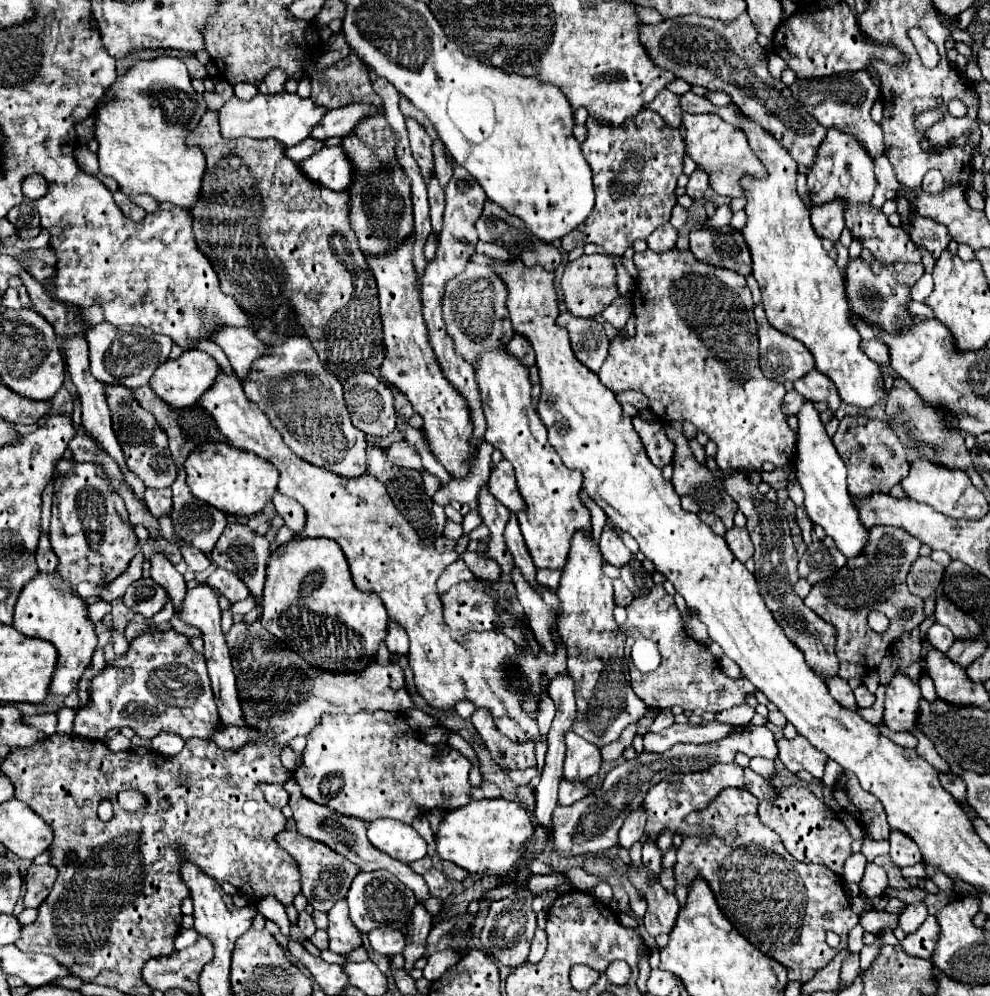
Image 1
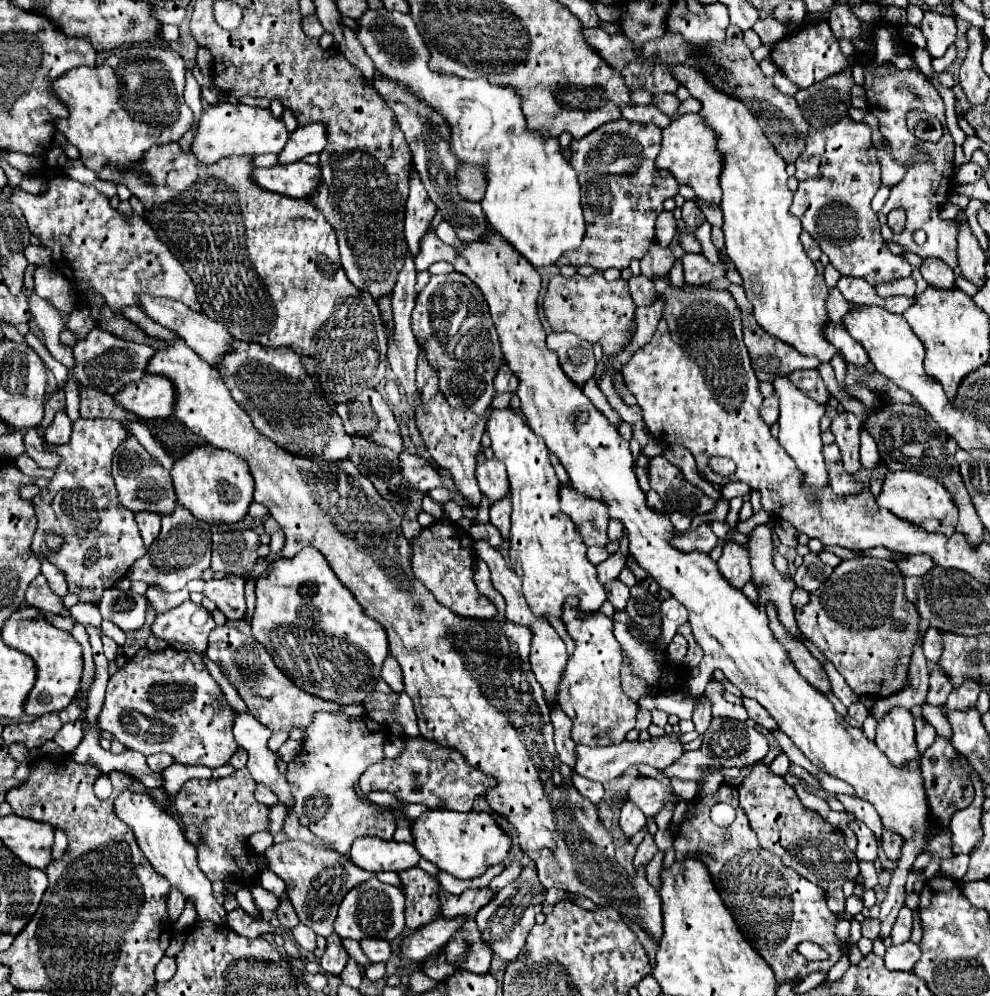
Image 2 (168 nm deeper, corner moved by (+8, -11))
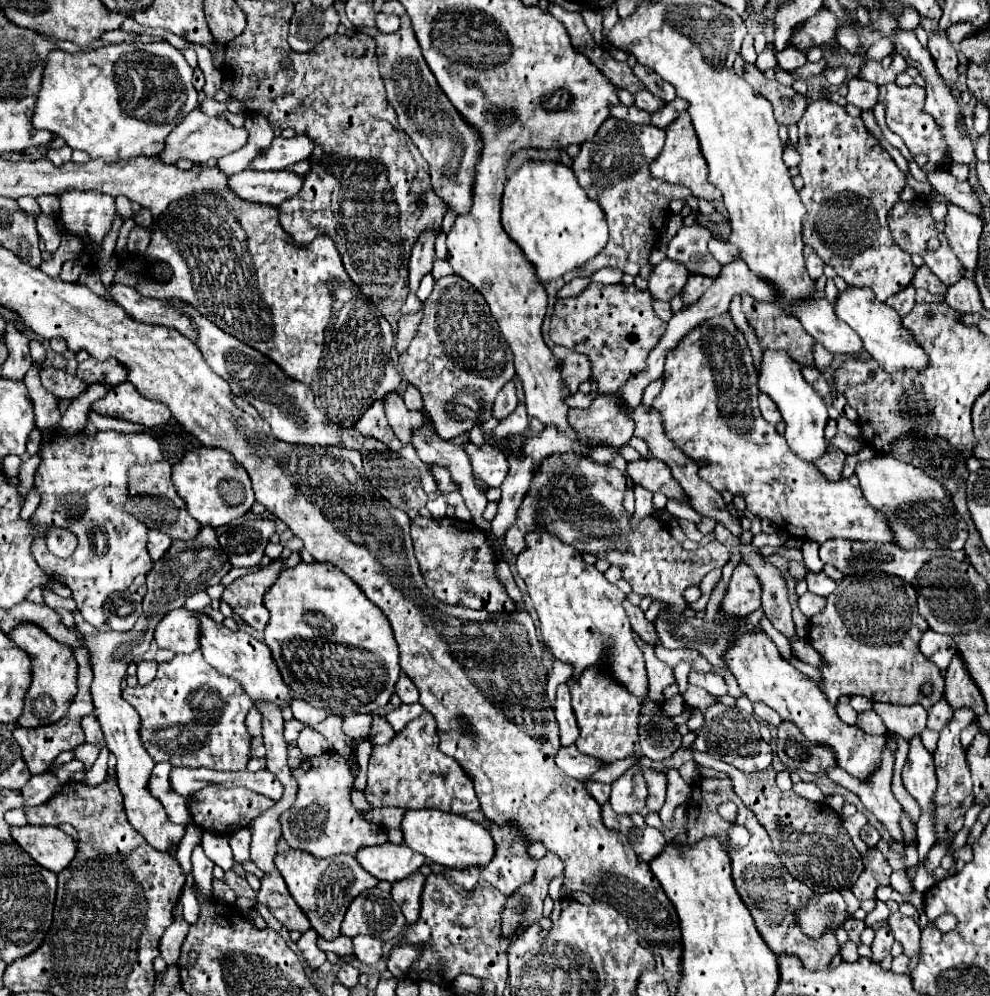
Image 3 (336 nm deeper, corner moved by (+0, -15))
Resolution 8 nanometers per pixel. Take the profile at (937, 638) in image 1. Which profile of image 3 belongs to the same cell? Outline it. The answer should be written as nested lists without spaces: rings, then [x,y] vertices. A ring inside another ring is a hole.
[[[928,629],[920,639],[920,651],[936,667],[946,671],[946,667],[950,665],[950,659],[956,655],[956,643],[950,635],[942,635]]]

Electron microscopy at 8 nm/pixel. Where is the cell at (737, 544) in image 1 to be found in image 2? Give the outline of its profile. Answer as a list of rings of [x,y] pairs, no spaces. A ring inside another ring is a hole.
[[[724,543],[724,551],[722,551],[722,557],[718,559],[718,567],[720,567],[720,573],[738,589],[742,589],[746,581],[750,581],[748,551],[742,545]]]

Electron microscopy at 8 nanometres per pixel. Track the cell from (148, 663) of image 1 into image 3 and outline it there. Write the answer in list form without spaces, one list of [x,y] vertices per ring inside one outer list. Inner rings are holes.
[[[202,651],[176,655],[172,661],[160,663],[152,683],[126,687],[122,697],[138,711],[142,719],[142,743],[156,763],[166,761],[174,767],[206,767],[216,771],[246,769],[250,759],[250,735],[246,731],[244,719],[254,707],[254,701],[244,693],[238,681],[218,675],[218,671],[214,671],[214,667],[202,659]]]

